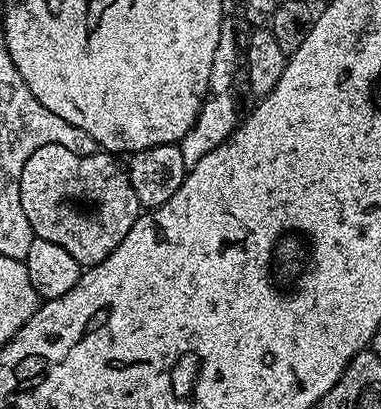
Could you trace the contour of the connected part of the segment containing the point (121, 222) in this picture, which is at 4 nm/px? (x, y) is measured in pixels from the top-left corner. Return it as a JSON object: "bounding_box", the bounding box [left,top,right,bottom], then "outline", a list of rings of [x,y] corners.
{"bounding_box":[20,144,140,268],"outline":[[[58,144],[36,148],[36,152],[28,156],[28,164],[24,164],[20,180],[20,204],[24,208],[24,216],[28,216],[32,224],[35,238],[60,244],[60,248],[72,252],[75,260],[86,268],[96,266],[107,258],[118,247],[120,240],[128,236],[140,213],[138,197],[130,183],[127,167],[117,161],[121,162],[110,152],[79,152]]]}

